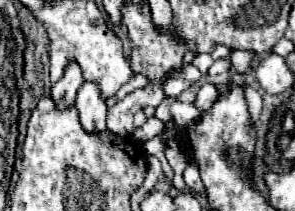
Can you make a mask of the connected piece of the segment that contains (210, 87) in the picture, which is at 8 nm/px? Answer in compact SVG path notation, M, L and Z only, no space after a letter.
M203 84L197 98L195 98L195 104L201 108L201 112L207 112L217 96L219 96L219 92L217 92L215 84Z

